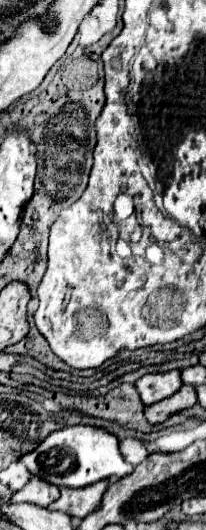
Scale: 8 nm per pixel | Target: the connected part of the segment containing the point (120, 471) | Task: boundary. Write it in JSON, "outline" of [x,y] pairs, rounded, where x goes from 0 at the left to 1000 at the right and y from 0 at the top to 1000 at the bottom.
{"outline":[[[330,802],[262,817],[243,817],[165,851],[126,855],[87,866],[126,885],[282,919],[417,919],[485,904],[583,904],[621,892],[641,892],[641,877],[602,870],[573,828],[524,817],[515,809],[456,806],[456,802]]]}

